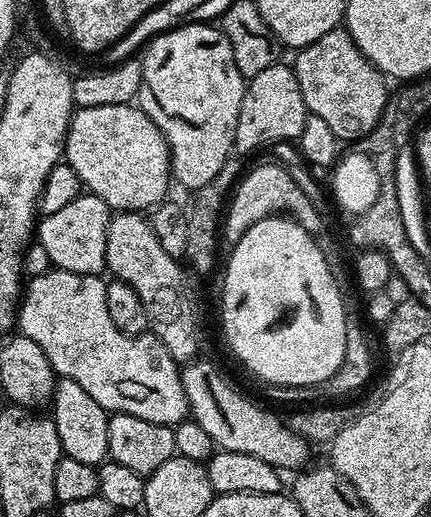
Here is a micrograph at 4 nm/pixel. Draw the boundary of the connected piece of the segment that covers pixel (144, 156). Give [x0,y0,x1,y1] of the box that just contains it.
[65,104,173,212]

